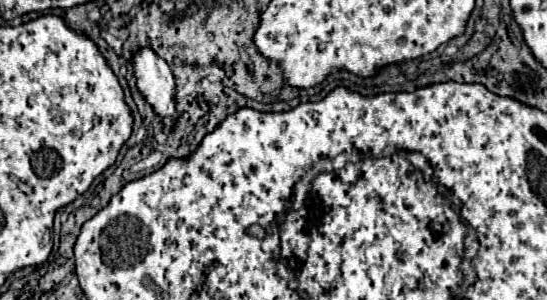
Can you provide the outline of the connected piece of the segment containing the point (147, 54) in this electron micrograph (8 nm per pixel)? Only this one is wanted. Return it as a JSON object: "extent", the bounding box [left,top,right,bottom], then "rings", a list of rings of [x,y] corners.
{"extent":[131,47,179,129],"rings":[[[141,47],[133,51],[131,65],[137,89],[143,95],[143,99],[153,107],[157,119],[163,125],[175,129],[173,121],[179,119],[179,109],[175,103],[177,89],[175,89],[175,77],[167,61],[161,59],[153,49]]]}

